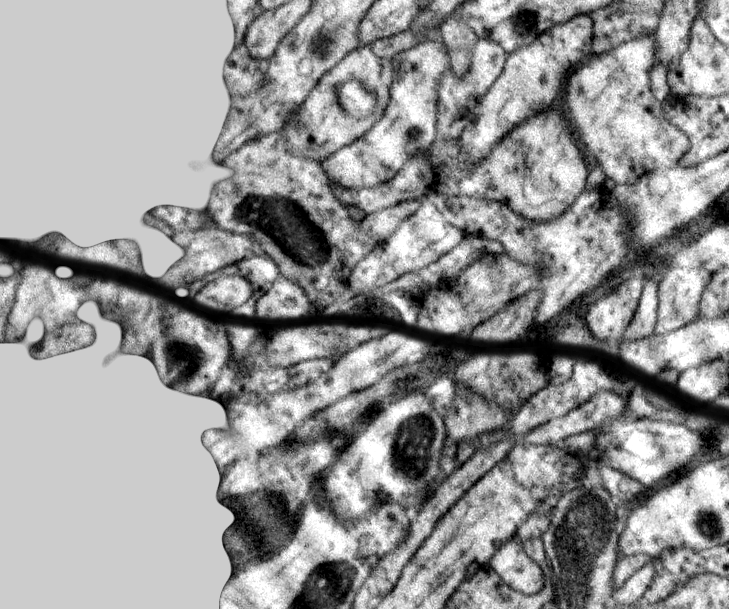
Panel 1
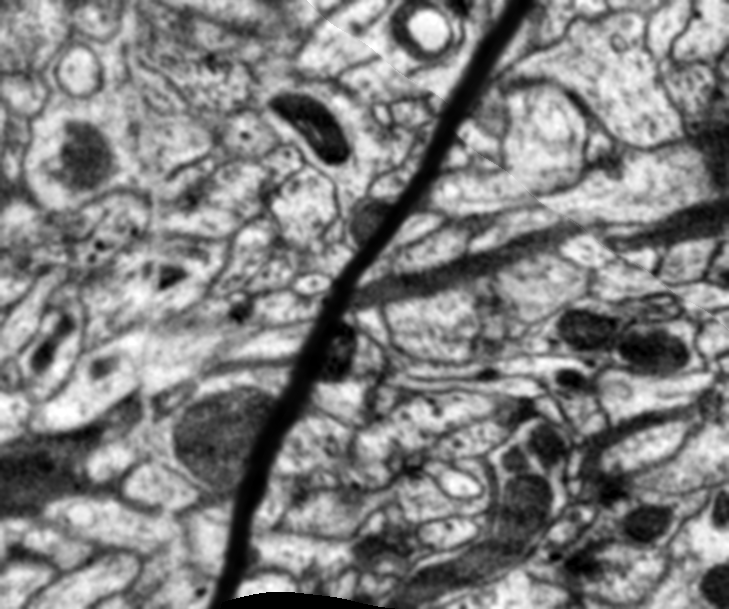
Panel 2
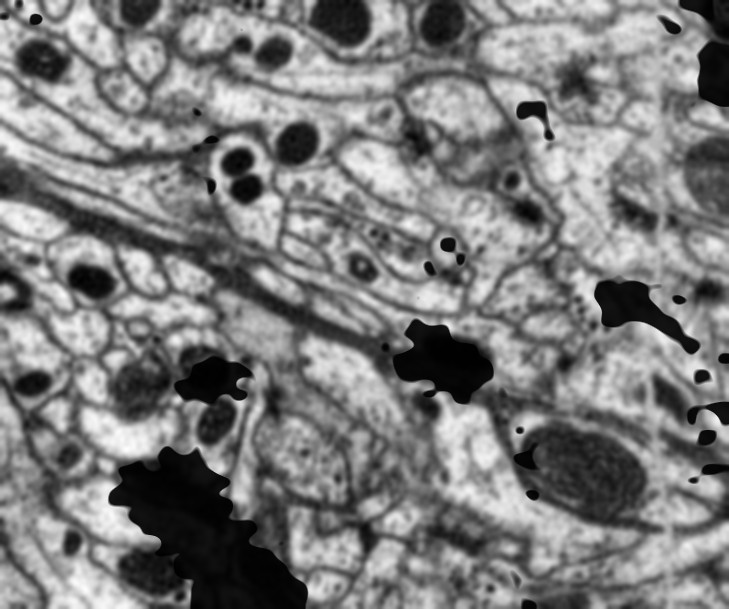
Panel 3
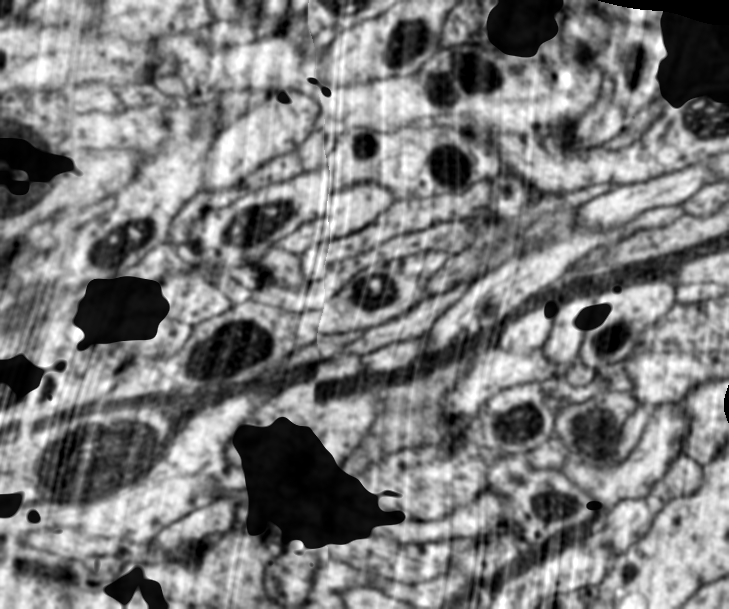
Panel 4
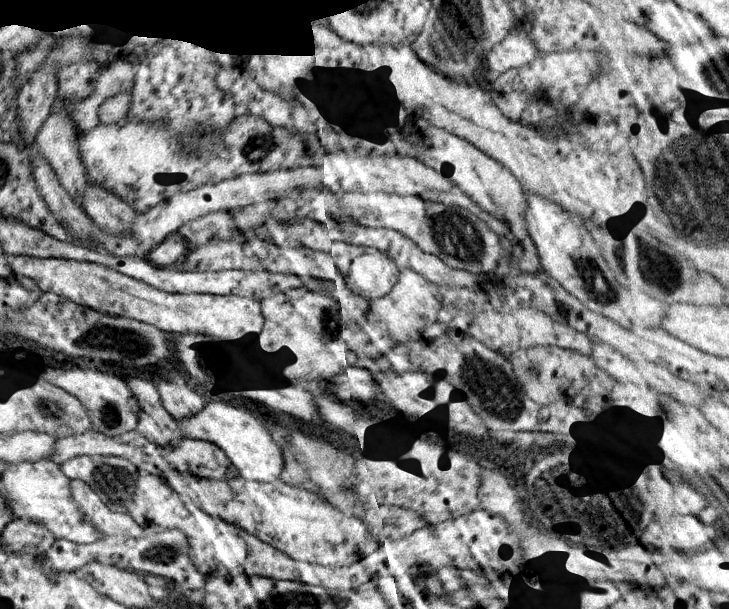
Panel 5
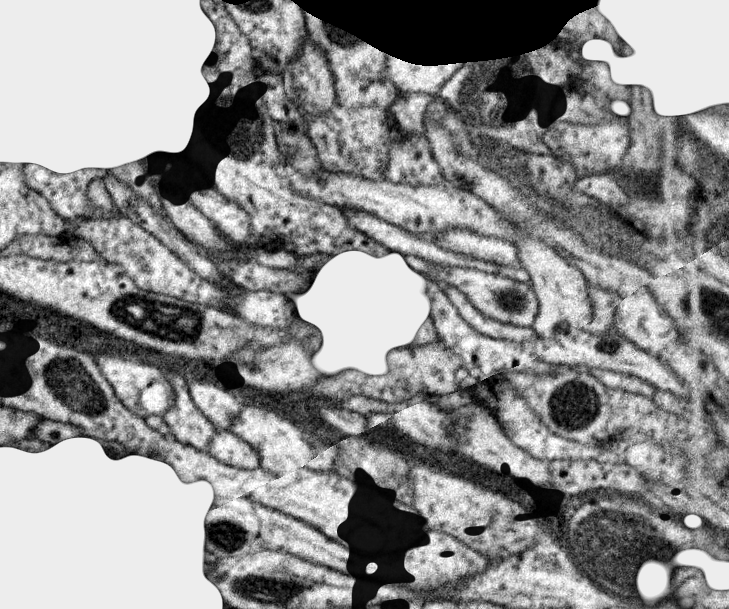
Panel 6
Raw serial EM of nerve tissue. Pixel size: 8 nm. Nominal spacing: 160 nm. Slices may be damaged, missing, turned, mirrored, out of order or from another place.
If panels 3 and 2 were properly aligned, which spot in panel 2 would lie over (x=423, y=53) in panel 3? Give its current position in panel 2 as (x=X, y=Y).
(x=443, y=60)

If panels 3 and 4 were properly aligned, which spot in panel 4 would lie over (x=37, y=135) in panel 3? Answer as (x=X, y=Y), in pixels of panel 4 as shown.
(x=702, y=185)

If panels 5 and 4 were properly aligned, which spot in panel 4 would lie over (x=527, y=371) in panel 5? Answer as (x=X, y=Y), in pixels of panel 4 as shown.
(x=181, y=338)

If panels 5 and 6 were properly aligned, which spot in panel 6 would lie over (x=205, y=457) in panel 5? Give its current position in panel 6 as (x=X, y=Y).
(x=222, y=448)

